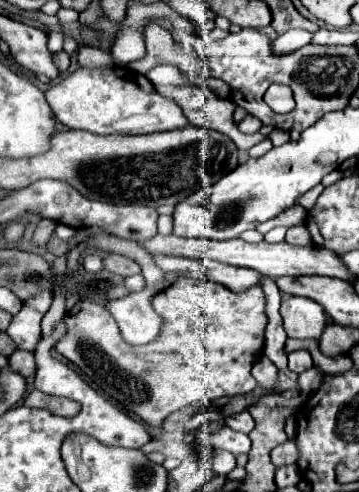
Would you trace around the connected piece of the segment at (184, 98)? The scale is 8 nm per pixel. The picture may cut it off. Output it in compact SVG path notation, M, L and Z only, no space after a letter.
M158 86L158 92L176 100L192 124L226 134L240 150L248 150L264 138L260 132L244 136L232 122L234 102L218 98L206 86Z

